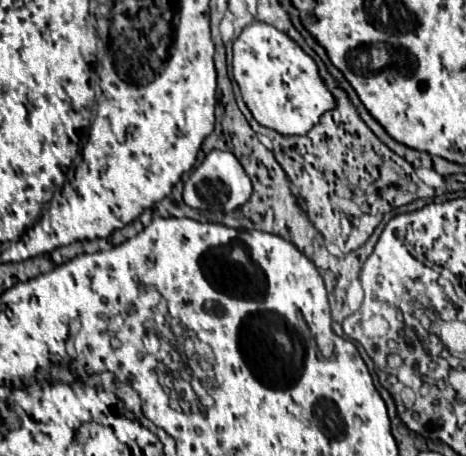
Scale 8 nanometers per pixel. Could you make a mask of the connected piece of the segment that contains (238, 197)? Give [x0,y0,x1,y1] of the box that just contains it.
[183,150,251,212]

